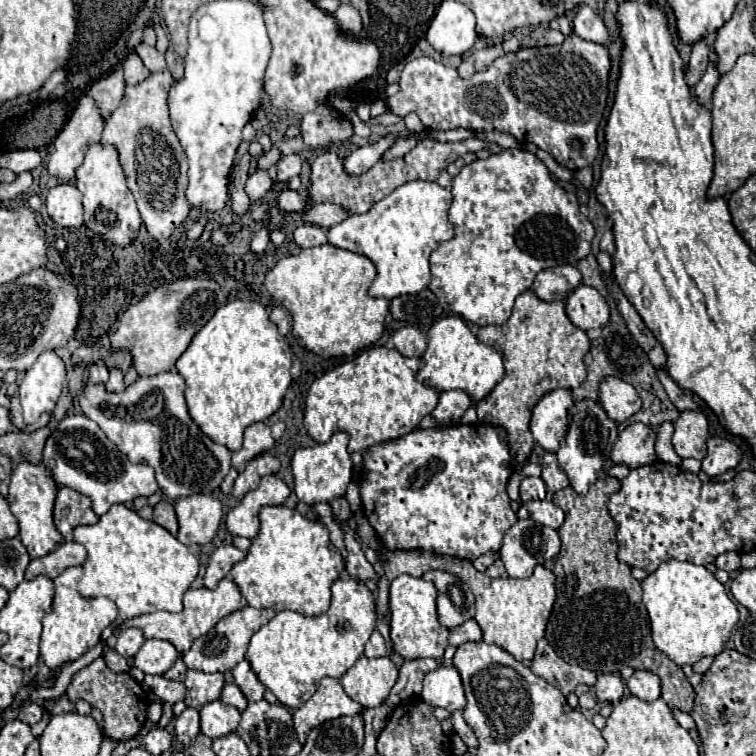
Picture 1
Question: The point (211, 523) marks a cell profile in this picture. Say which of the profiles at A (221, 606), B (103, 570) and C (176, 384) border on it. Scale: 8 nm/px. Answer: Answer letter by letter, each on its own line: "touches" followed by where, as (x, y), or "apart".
A: apart
B: touches (182, 542)
C: touches (195, 492)

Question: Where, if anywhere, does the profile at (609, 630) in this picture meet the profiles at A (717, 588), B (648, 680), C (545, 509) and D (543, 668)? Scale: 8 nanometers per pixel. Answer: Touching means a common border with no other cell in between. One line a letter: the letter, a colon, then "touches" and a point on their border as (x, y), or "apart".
A: touches (650, 630)
B: touches (655, 674)
C: touches (563, 512)
D: touches (566, 660)

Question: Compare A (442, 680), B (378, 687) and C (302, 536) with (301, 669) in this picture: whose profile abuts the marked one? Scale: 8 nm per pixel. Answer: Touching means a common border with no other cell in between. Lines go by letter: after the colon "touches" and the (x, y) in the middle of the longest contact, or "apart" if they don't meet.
A: apart
B: touches (352, 666)
C: touches (314, 614)

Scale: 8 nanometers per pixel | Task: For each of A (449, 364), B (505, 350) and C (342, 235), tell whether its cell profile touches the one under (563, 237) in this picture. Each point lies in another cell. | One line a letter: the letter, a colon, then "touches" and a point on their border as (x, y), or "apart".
A: touches (459, 316)
B: touches (510, 314)
C: touches (442, 242)

